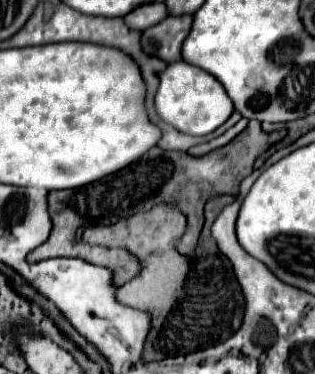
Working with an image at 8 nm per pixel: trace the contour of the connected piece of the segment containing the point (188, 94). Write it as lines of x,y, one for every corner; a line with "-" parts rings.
177,60
169,64
167,70
161,74
161,84
155,94
155,106
157,106
157,114
167,124
193,136
203,136
217,130
233,114
233,102
227,96
223,84
209,72
185,60

